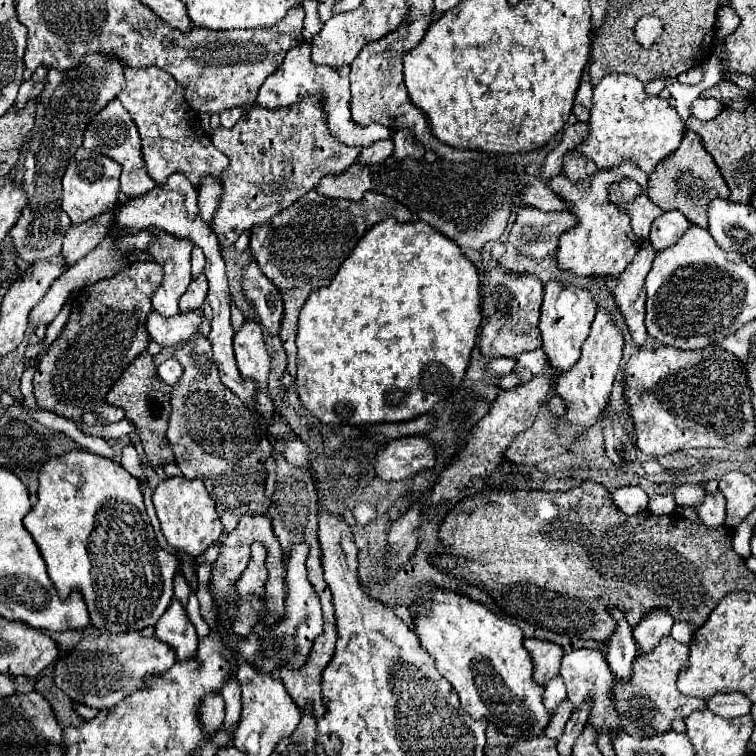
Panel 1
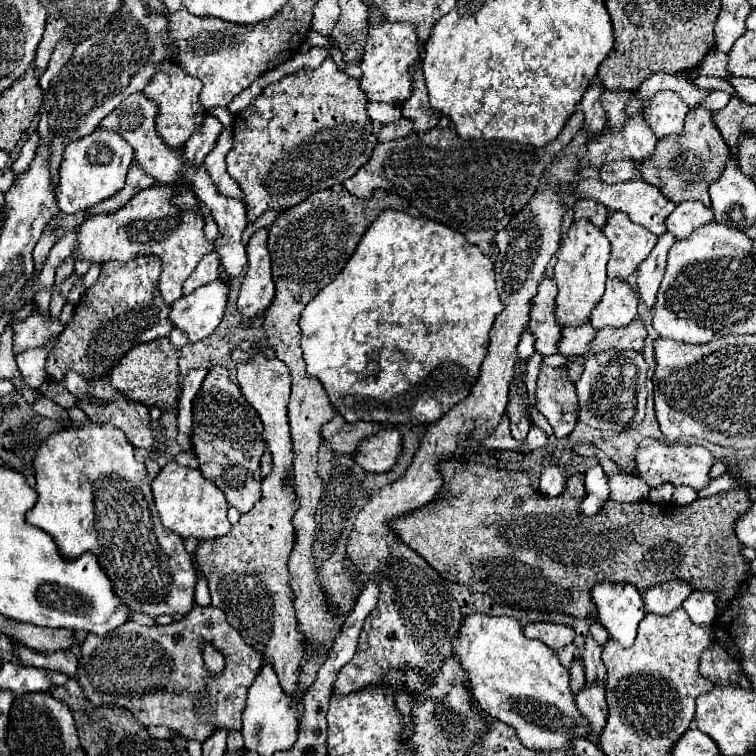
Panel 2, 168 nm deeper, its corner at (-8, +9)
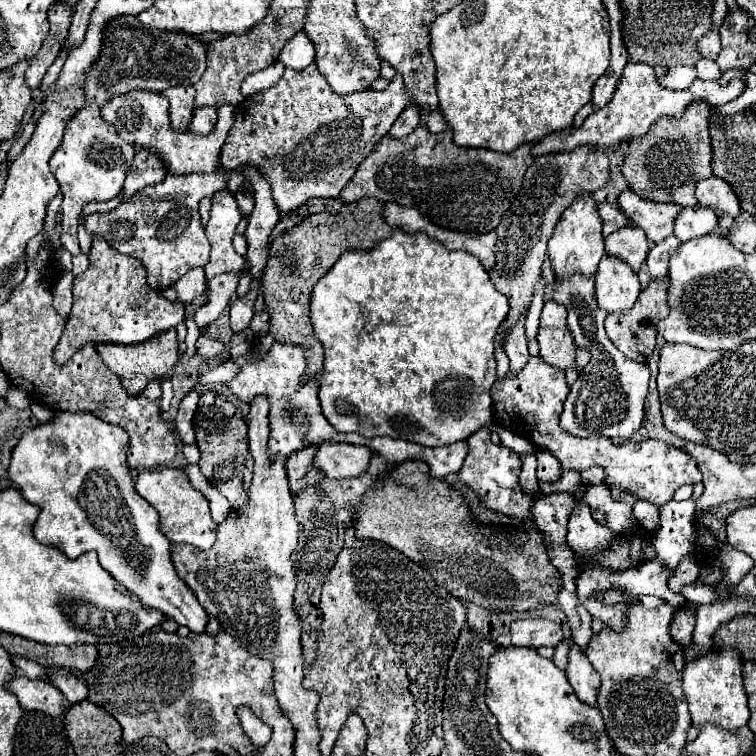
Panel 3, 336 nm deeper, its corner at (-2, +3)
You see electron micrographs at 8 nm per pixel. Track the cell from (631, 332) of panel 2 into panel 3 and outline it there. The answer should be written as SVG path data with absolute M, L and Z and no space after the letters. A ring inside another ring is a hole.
M668 276L656 278L640 292L632 310L628 310L624 314L608 314L606 316L606 334L612 340L612 344L626 358L632 358L634 362L648 362L650 360L650 356L656 348L656 336L658 336L656 322L666 318L670 312L670 308L668 308L668 286L670 286Z

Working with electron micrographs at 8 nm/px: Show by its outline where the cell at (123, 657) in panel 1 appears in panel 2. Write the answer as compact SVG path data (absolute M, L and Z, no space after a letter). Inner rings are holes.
M194 604L194 608L182 620L172 622L170 626L142 626L134 620L128 620L128 624L118 626L114 632L108 632L106 636L88 634L80 648L76 680L82 686L86 700L94 706L118 704L130 710L134 718L144 726L162 724L172 728L174 732L180 732L186 738L190 736L190 740L204 742L216 728L240 730L246 694L262 662L264 658L242 640L242 636L226 622L226 616L218 608ZM204 640L212 642L226 658L226 668L218 678L208 678L206 674L200 654Z

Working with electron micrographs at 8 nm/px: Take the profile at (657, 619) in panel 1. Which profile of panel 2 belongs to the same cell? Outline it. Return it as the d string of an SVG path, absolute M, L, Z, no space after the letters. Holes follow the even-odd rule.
M666 582L660 586L654 586L644 596L646 612L656 612L658 616L668 616L668 612L674 612L674 608L680 608L682 602L690 596L690 586L684 582Z

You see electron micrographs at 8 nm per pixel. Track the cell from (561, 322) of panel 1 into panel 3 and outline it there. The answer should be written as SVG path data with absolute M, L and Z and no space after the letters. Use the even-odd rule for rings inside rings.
M584 194L576 198L576 202L564 210L562 218L558 220L552 238L548 240L548 256L554 268L554 274L558 278L566 278L574 272L596 276L598 262L604 256L604 236L602 236L602 224L598 214L598 204L592 198L592 194Z

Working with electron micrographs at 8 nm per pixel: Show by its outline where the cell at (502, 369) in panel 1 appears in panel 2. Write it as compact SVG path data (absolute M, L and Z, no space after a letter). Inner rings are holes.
M530 332L522 334L522 340L518 342L518 360L528 360L534 354L534 336Z

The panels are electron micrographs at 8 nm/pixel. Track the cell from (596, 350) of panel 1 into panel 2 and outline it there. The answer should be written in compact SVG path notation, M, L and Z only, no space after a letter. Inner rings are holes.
M608 280L602 300L592 310L590 324L594 330L606 326L620 328L630 324L638 316L638 296L624 280Z

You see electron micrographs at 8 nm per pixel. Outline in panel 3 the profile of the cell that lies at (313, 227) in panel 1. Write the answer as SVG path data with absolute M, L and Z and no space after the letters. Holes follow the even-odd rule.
M364 198L358 202L344 204L338 214L312 214L302 224L294 226L270 244L266 270L262 276L264 300L270 310L270 334L278 342L296 342L304 348L308 360L308 376L322 372L324 348L314 338L310 324L310 298L314 284L334 266L334 262L346 250L370 250L376 242L388 238L392 228L380 218L382 202L376 198Z

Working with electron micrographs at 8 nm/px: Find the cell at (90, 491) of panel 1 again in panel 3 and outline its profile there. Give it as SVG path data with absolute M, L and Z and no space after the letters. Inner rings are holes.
M56 412L52 422L38 424L22 434L20 442L12 450L6 478L20 488L28 502L42 508L40 518L34 524L36 540L56 546L68 558L76 558L76 554L90 550L98 552L102 568L128 592L136 594L144 606L162 610L168 618L174 618L180 626L188 626L194 634L204 634L210 616L200 602L196 602L192 590L188 590L188 586L178 578L170 558L170 540L158 530L156 510L134 490L126 452L128 434L120 426L108 424L90 412Z

